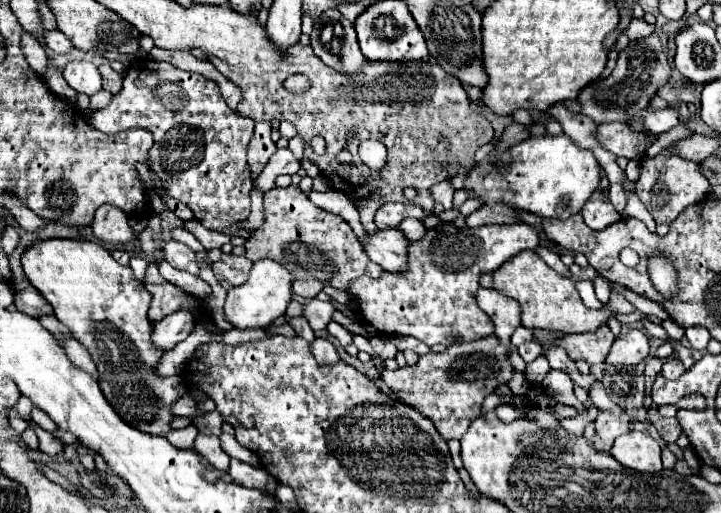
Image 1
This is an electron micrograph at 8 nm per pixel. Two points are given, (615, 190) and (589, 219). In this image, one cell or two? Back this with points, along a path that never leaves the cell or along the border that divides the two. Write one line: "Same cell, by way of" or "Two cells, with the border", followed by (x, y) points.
Two cells, with the border (606, 193), (607, 196), (609, 196), (609, 200), (612, 202), (614, 209), (621, 216)

